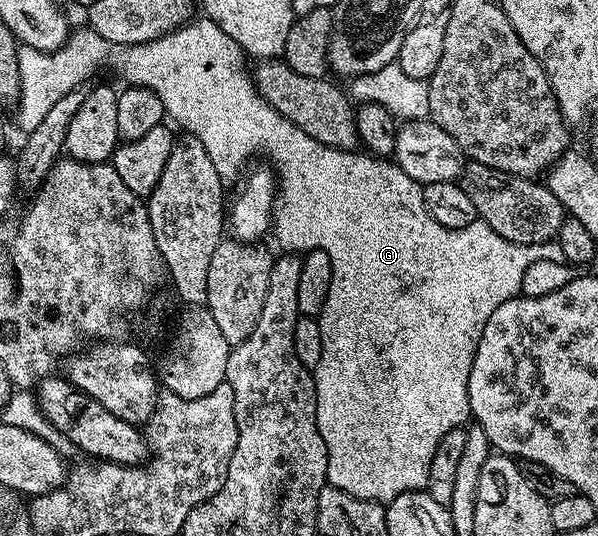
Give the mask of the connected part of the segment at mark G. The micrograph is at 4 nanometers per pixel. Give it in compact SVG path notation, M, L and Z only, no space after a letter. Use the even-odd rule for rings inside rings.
M83 27L83 29L75 28L66 38L65 45L55 53L36 51L32 47L19 44L16 104L18 104L18 125L22 131L35 129L44 120L46 112L63 95L68 95L68 91L85 86L87 84L85 81L104 65L110 65L111 71L122 80L122 83L148 87L148 91L156 91L156 95L160 95L160 103L164 103L167 118L182 133L190 133L196 139L200 139L200 143L204 143L204 151L208 151L208 159L212 159L212 167L216 167L223 182L230 183L234 180L237 182L243 172L242 164L249 157L256 156L257 153L263 153L271 161L269 164L276 174L272 237L275 237L285 248L283 250L288 253L307 253L314 249L322 249L332 264L332 281L329 283L328 296L316 319L320 327L321 339L324 342L324 351L320 355L320 363L316 363L316 367L312 371L316 391L316 423L320 427L320 435L324 435L324 447L328 451L326 480L348 495L359 497L365 501L383 503L396 499L396 495L425 490L428 483L428 467L432 467L432 455L436 455L436 443L440 443L440 439L444 439L444 435L448 435L448 431L463 428L471 420L470 404L468 403L468 375L472 371L472 359L479 349L480 336L483 334L485 324L488 323L488 315L492 315L492 311L496 311L496 307L500 307L500 303L517 297L523 292L522 280L525 279L526 272L537 261L551 261L554 265L562 265L565 262L564 252L558 244L554 241L545 241L543 245L517 245L496 235L496 231L492 231L492 227L488 227L488 223L484 223L480 219L468 223L468 227L444 227L442 223L437 223L436 219L432 218L431 213L427 211L422 186L411 177L404 177L402 169L395 162L367 155L362 151L335 149L317 142L311 135L302 131L296 123L282 117L261 96L254 101L254 97L250 97L250 93L242 93L242 97L246 97L246 101L242 101L242 109L226 109L226 113L194 113L194 109L198 109L198 105L194 105L194 101L190 101L190 97L210 97L210 93L186 93L186 73L178 73L178 37L172 37L169 34L148 43L111 45L109 41L96 35L94 29Z

